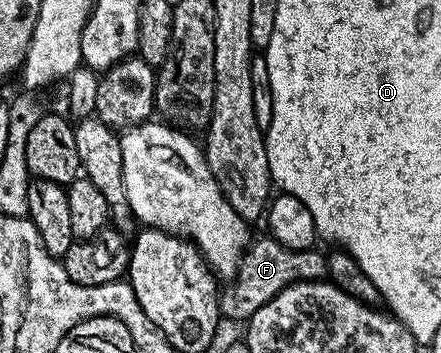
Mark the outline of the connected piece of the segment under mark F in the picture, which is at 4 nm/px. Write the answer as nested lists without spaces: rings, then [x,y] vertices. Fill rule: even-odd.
[[[270,235],[263,241],[255,240],[242,255],[242,264],[238,266],[230,290],[220,297],[220,313],[223,318],[231,317],[234,321],[245,322],[264,303],[271,301],[280,291],[297,281],[321,281],[327,276],[325,252],[317,253],[317,248],[306,250],[290,250]]]

